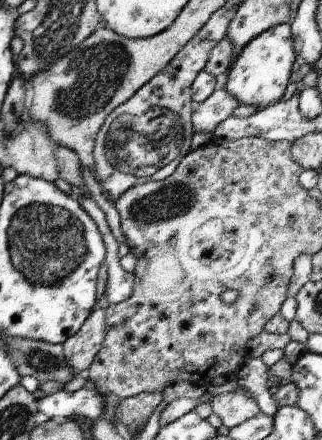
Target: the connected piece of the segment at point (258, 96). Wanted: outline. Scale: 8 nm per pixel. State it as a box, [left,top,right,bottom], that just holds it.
[223,23,296,109]

